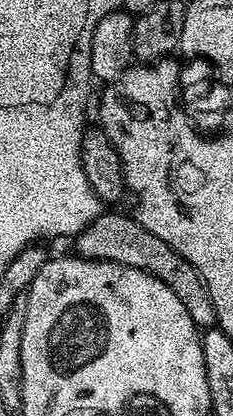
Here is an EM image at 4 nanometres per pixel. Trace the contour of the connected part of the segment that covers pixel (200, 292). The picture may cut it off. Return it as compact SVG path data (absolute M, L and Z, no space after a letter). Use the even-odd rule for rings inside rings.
M101 213L85 231L75 236L74 243L76 243L75 254L79 255L81 259L114 261L118 265L142 269L146 273L158 277L158 281L162 281L162 285L166 285L166 289L171 289L174 297L178 297L178 301L182 301L186 313L190 313L196 327L207 329L217 326L214 301L210 297L202 277L194 269L194 265L190 265L190 261L186 261L186 257L174 253L174 249L170 249L170 245L166 245L166 241L154 237L154 233L146 230L131 214Z

